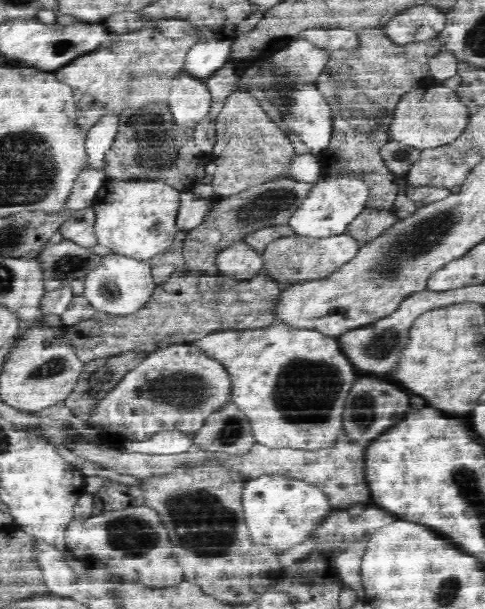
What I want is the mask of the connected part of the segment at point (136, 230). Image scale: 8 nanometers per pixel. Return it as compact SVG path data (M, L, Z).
M107 178L92 201L99 245L129 257L148 260L164 253L179 233L177 215L182 190L159 178Z

